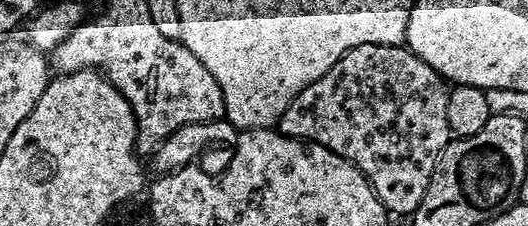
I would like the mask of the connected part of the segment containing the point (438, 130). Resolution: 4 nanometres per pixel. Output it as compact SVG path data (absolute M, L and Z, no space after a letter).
M362 44L356 48L350 48L329 71L321 74L321 78L317 78L317 82L313 82L300 96L293 98L289 110L285 110L285 114L279 119L277 128L278 131L283 132L286 136L298 136L314 140L315 143L321 146L332 148L338 156L344 156L348 162L356 164L365 173L367 180L380 198L384 196L404 196L405 194L421 197L425 194L425 186L429 186L429 178L433 174L435 165L440 163L442 156L439 155L446 150L447 143L452 143L453 140L449 117L445 115L448 91L448 81L439 76L437 70L433 70L433 66L426 64L410 48L398 44Z

